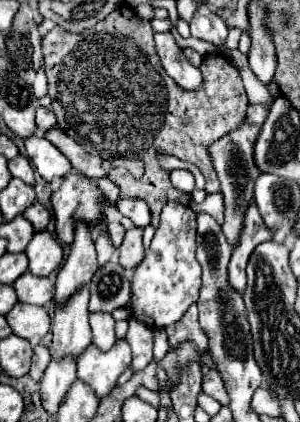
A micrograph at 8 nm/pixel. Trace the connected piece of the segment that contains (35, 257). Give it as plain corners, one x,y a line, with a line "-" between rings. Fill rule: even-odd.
48,231
34,233
24,253
30,259
30,273
34,275
50,275
60,267
64,259
60,243

